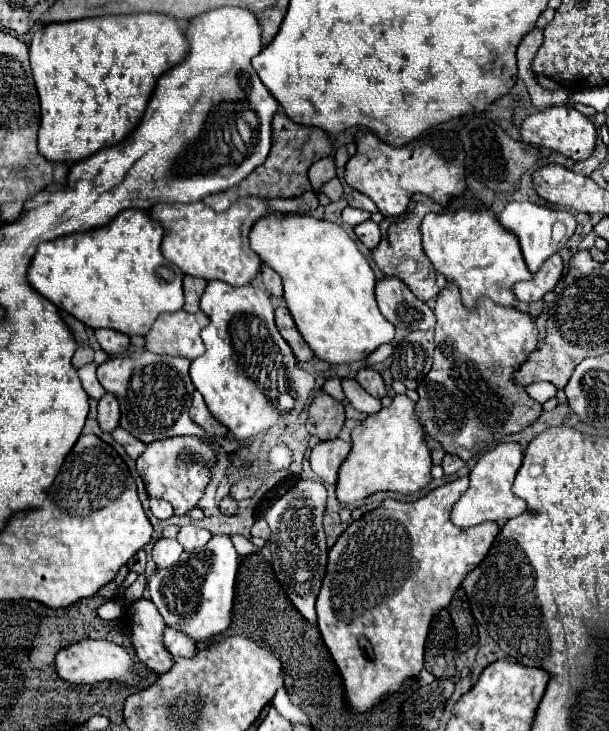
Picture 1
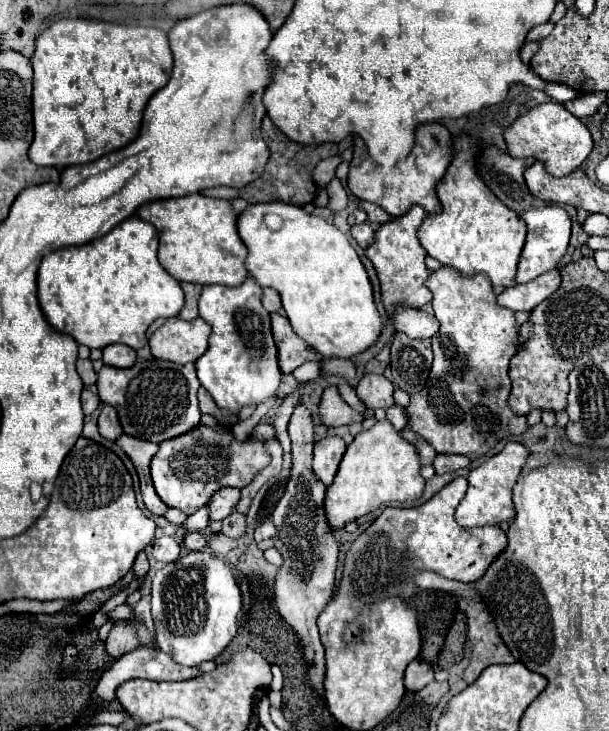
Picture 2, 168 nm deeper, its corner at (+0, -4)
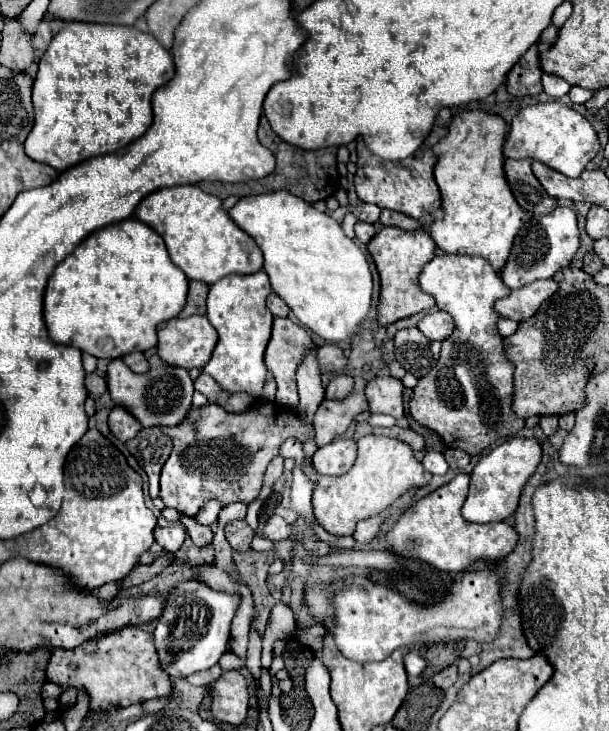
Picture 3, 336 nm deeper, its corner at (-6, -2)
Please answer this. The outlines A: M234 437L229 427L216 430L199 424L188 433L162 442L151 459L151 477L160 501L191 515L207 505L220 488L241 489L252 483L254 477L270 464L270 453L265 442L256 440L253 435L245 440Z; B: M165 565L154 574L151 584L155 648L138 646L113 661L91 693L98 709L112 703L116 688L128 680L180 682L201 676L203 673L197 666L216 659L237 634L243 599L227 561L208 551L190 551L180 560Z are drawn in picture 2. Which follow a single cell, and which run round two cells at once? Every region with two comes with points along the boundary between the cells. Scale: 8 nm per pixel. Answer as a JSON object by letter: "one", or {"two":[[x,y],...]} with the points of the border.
{"A":"one","B":{"two":[[155,648],[167,653],[178,664],[196,667]]}}

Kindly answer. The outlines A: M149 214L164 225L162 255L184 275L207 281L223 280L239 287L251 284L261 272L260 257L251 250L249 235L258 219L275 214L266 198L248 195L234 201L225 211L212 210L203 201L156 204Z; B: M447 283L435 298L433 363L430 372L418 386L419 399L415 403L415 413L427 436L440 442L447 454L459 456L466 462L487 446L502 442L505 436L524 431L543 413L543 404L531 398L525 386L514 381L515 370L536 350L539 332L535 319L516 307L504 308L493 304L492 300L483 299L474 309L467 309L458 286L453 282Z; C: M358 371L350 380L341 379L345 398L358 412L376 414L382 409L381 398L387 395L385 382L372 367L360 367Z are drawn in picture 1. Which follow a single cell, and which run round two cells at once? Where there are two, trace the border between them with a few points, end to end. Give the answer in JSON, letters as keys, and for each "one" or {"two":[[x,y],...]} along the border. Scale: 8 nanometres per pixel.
{"A":"one","B":"one","C":{"two":[[353,376],[354,380],[363,389],[380,399]]}}

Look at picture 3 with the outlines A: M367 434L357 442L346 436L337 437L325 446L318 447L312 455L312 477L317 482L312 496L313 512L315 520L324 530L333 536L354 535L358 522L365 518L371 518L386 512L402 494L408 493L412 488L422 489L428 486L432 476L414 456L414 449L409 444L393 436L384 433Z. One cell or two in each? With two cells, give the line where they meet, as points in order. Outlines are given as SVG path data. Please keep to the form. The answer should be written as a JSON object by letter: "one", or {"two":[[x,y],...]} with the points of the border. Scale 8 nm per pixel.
{"A":{"two":[[357,442],[356,457],[343,474],[328,476],[312,472]]}}

